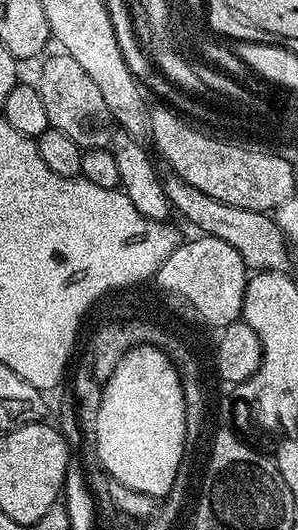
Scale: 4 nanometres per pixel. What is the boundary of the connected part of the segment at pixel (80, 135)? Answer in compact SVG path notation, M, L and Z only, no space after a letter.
M63 53L51 55L43 60L45 63L40 67L38 80L42 105L46 105L49 127L66 133L66 137L70 137L70 141L74 141L82 149L108 147L112 142L113 128L108 127L110 116L101 90L87 75L86 69L82 69L82 65L74 61L74 57Z

